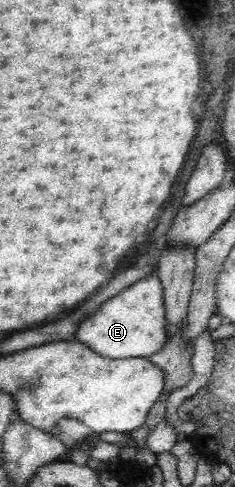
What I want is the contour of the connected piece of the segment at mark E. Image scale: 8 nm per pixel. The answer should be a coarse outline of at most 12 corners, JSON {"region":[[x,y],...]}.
{"region":[[161,282],[127,286],[83,320],[75,340],[109,360],[165,342]]}

